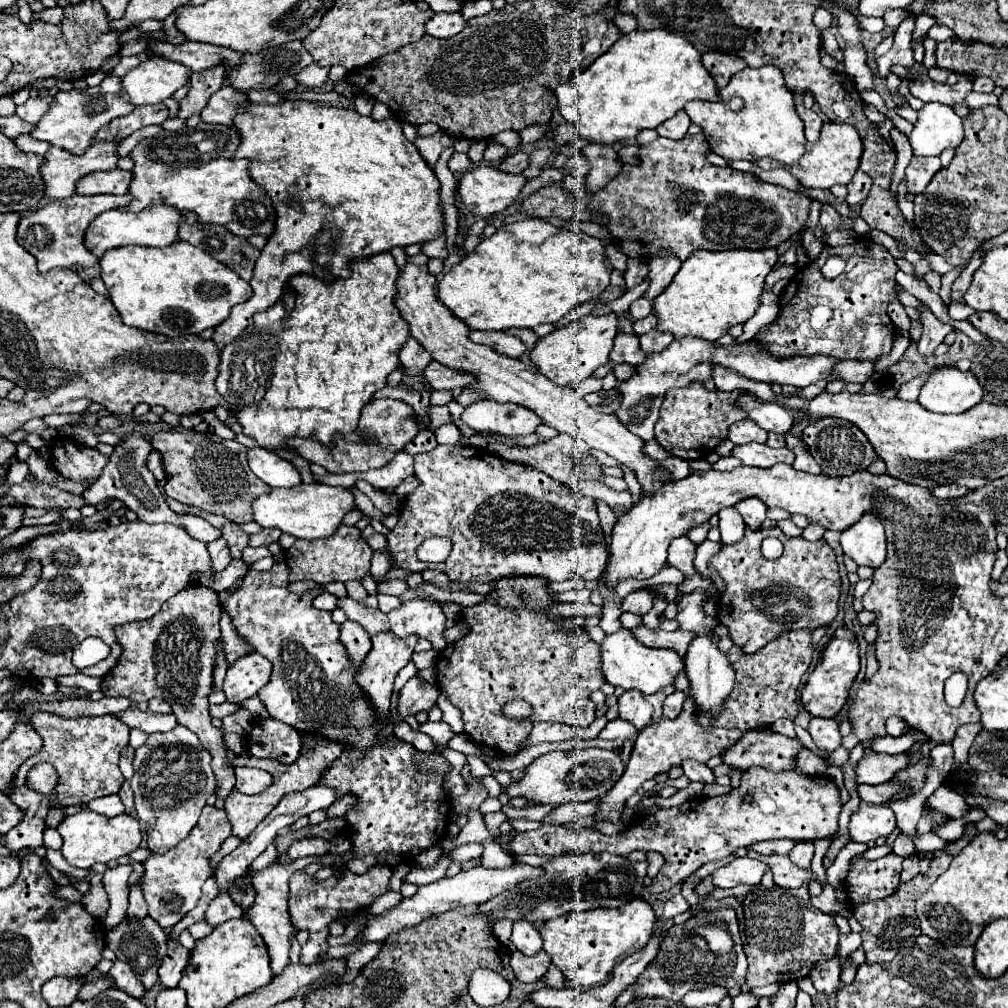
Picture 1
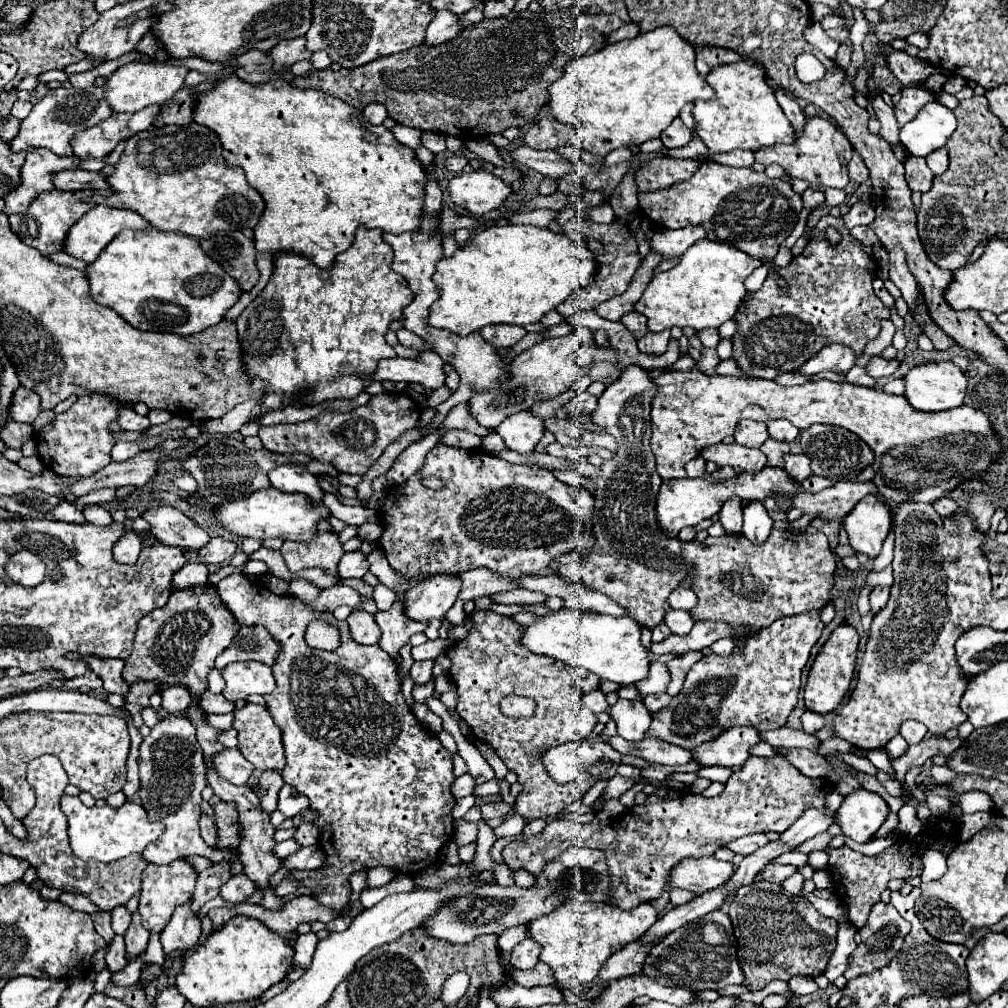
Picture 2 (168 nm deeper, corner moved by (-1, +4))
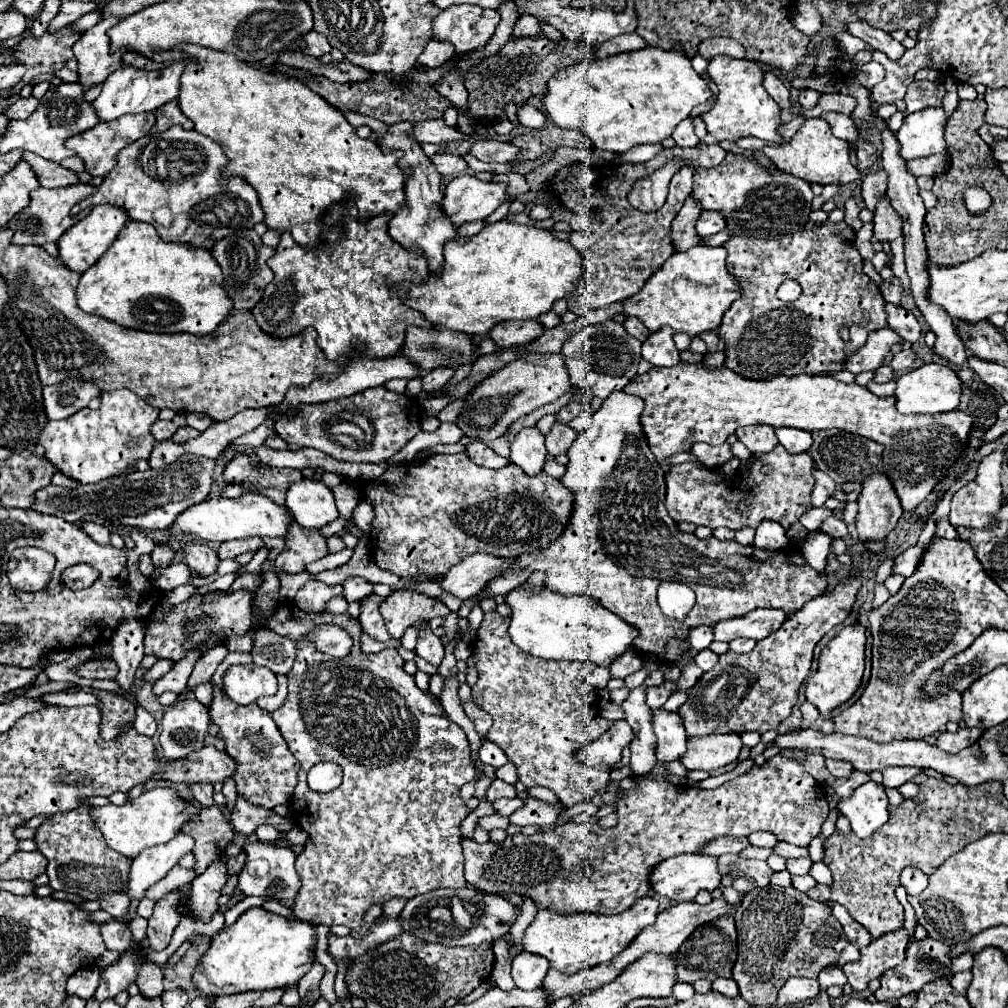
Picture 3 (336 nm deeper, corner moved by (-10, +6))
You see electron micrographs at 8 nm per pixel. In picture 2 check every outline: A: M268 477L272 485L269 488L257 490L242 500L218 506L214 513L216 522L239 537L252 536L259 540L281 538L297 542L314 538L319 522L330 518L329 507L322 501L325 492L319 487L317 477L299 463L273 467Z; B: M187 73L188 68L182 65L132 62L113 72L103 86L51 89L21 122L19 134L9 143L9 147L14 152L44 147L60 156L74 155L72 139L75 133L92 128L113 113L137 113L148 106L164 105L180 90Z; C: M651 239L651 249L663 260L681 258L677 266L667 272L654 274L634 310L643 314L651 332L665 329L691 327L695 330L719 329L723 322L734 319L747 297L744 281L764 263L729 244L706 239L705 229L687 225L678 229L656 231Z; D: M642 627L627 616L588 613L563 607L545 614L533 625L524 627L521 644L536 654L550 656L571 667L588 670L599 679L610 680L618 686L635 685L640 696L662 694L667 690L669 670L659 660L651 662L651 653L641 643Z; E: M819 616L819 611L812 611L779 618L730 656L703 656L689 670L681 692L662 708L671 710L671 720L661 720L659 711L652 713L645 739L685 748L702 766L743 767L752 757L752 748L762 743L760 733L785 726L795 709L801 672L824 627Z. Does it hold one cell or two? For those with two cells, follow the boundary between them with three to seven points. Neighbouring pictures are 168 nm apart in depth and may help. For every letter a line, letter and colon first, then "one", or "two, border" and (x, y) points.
A: two, border (272, 485), (282, 491), (298, 491), (305, 493), (315, 500), (321, 500)
B: two, border (104, 85), (106, 101), (114, 112)
C: two, border (705, 239), (702, 238), (695, 241), (682, 254), (681, 258)
D: two, border (651, 662), (648, 677), (633, 684)
E: two, border (760, 732), (751, 726), (734, 725), (719, 733), (711, 741), (707, 741), (689, 750)

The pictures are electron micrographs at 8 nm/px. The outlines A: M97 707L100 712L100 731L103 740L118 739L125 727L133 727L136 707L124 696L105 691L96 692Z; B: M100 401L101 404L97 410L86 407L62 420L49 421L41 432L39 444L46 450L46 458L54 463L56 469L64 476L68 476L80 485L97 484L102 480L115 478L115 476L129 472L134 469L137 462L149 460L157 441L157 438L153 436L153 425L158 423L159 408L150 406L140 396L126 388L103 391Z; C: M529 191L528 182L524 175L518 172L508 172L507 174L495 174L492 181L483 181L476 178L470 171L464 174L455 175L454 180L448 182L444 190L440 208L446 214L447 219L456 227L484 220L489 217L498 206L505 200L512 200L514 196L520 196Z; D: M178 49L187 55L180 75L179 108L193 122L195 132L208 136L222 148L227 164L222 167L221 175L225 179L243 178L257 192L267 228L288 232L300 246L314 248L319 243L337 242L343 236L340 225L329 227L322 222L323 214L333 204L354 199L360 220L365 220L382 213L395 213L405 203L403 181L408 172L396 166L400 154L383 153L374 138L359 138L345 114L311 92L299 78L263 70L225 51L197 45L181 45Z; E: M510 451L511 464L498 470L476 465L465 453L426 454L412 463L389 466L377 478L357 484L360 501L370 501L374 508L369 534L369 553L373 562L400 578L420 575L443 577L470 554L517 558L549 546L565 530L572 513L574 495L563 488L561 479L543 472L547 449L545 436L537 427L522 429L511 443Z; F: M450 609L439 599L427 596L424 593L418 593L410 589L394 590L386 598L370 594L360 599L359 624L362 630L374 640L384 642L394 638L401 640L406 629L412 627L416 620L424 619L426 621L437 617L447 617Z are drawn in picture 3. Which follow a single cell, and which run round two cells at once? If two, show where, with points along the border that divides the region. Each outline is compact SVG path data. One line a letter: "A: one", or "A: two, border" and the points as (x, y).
A: one
B: one
C: two, border (492, 181), (500, 182), (503, 185), (507, 199)
D: one
E: two, border (511, 464), (517, 465), (528, 475), (542, 472)
F: two, border (382, 599), (378, 606), (379, 613), (382, 616), (387, 632), (392, 637)

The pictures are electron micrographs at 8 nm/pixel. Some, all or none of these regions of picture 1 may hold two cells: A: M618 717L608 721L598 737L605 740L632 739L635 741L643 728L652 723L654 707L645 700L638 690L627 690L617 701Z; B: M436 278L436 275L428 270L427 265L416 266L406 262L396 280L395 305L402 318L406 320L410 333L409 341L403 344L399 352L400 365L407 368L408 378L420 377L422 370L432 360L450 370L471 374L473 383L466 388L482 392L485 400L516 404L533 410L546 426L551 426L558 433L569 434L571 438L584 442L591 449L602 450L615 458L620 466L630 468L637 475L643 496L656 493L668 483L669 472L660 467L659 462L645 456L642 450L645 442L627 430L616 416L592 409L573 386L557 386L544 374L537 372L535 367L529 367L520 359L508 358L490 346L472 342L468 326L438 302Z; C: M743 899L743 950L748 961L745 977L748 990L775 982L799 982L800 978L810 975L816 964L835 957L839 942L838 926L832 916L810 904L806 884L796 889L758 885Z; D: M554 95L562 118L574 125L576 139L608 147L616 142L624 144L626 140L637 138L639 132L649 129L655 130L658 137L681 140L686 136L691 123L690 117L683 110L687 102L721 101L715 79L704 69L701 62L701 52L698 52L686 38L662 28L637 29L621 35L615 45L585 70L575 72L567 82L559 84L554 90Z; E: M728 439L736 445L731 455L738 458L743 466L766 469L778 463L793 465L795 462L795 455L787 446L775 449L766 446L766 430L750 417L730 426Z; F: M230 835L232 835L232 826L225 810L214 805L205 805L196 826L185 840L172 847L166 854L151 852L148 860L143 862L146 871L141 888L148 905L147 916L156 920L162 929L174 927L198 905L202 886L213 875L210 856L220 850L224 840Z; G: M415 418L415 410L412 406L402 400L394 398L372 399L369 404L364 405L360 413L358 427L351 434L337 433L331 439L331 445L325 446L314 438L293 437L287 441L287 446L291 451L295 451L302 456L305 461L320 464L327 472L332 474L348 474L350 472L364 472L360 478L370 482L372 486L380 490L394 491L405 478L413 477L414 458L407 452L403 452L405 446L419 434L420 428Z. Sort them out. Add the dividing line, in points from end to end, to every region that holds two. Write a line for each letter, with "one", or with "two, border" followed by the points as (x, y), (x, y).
A: two, border (619, 718), (621, 717), (629, 721), (638, 731)
B: two, border (410, 337), (413, 337), (433, 359)
C: one
D: two, border (682, 109), (660, 123), (655, 129)
E: two, border (765, 443), (749, 441), (736, 445)
F: one
G: two, border (402, 451), (400, 450), (386, 464), (378, 468), (367, 469), (364, 472)

